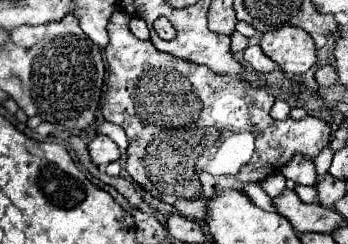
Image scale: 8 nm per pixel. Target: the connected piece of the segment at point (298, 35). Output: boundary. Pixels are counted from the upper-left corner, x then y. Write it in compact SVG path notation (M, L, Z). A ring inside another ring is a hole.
M295 26L263 34L261 50L289 76L301 76L317 62L313 38Z

